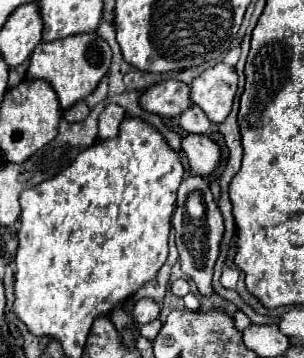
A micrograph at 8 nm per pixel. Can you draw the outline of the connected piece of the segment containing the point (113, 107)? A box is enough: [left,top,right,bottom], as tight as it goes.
[99,104,125,140]

